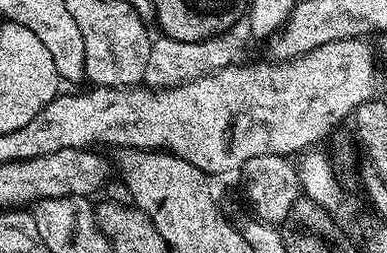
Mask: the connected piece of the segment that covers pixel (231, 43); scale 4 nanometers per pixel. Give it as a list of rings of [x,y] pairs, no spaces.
[[[247,18],[238,20],[226,33],[215,35],[206,41],[178,41],[167,37],[153,38],[143,82],[149,88],[180,87],[183,83],[192,83],[195,79],[201,79],[212,75],[215,71],[239,64],[245,58],[243,55],[248,51],[248,43],[252,42],[252,30]]]

